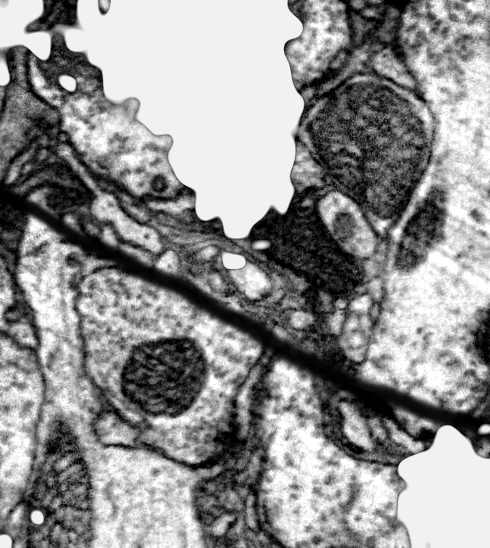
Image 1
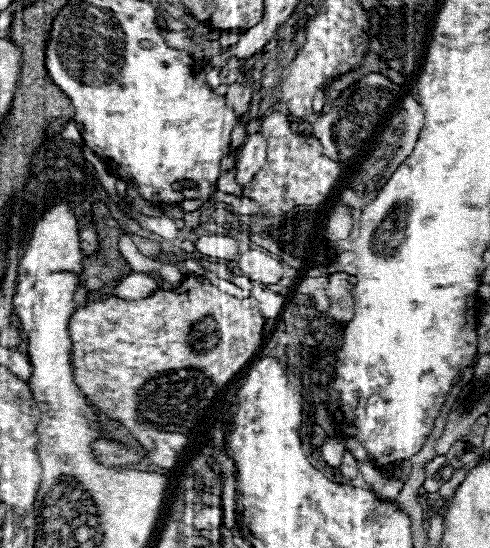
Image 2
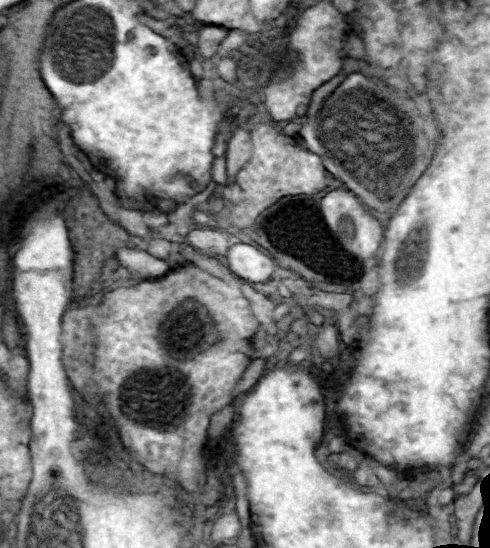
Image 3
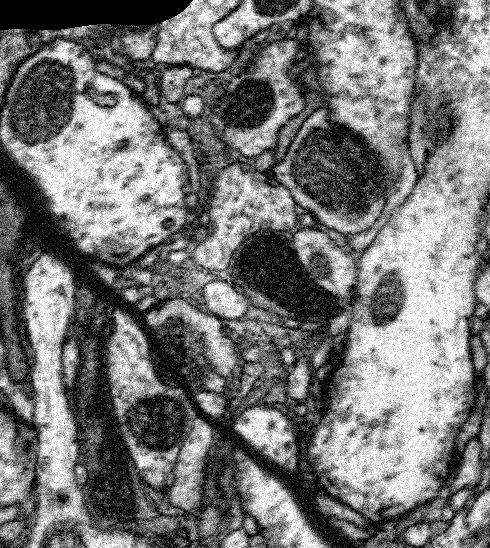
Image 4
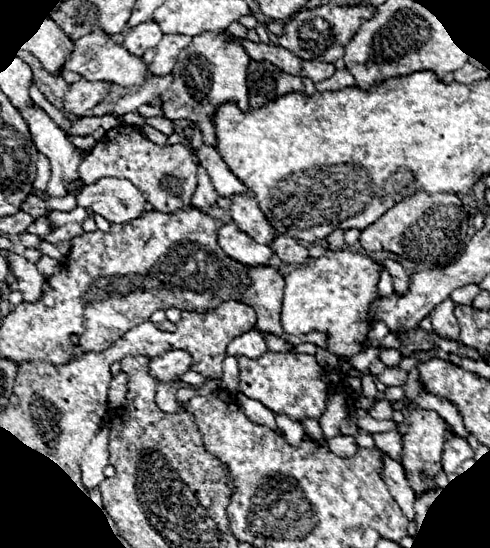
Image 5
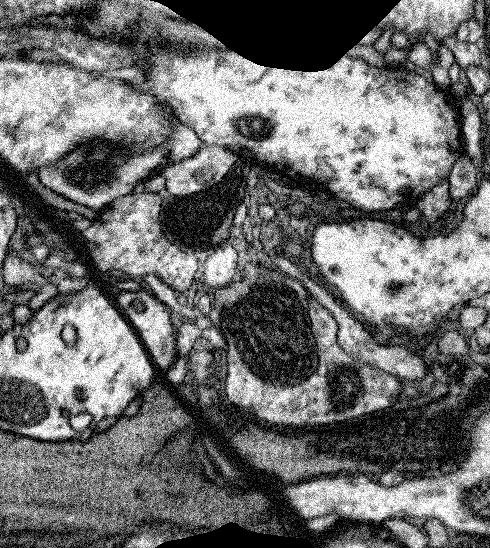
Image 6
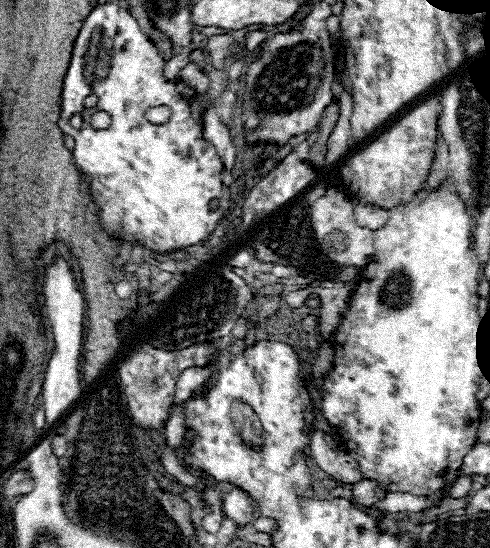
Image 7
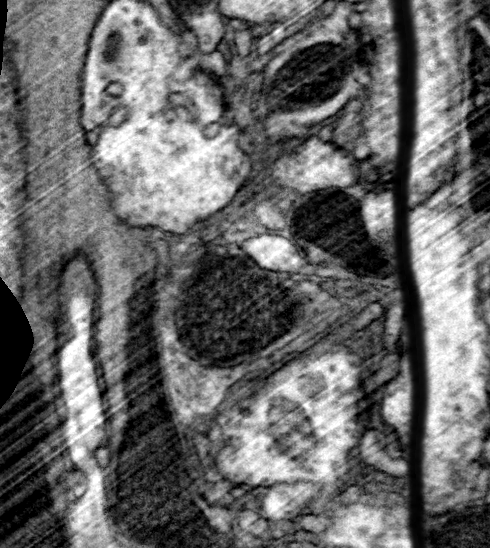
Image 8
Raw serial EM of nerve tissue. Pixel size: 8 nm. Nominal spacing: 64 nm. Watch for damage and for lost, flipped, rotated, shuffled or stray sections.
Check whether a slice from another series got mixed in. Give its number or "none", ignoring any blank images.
5

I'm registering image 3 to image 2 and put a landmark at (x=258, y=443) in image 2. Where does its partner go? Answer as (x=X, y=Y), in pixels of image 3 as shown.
(x=270, y=453)

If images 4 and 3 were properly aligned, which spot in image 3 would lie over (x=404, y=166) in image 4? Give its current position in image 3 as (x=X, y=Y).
(x=433, y=138)

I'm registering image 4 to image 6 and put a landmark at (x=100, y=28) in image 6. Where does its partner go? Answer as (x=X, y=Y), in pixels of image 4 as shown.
(x=465, y=141)

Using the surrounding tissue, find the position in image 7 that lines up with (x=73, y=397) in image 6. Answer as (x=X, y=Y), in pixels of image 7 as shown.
(x=101, y=112)

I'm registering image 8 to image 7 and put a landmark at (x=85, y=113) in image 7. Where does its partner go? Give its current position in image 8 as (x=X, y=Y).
(x=105, y=106)

